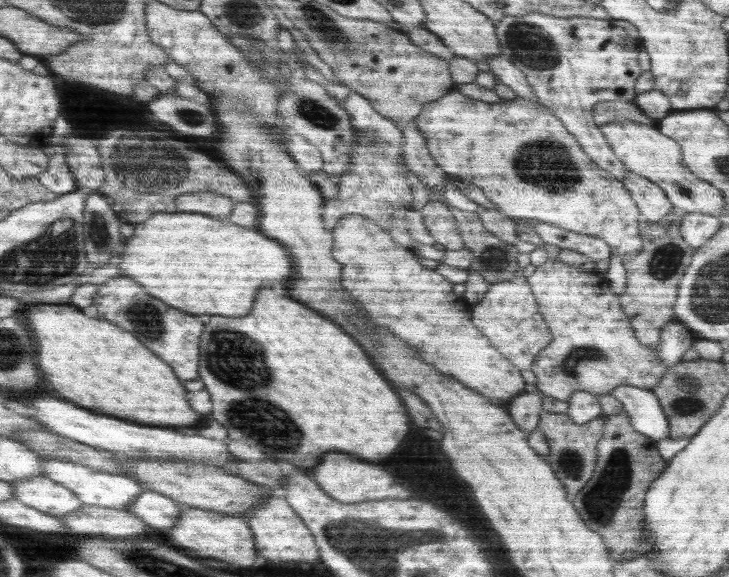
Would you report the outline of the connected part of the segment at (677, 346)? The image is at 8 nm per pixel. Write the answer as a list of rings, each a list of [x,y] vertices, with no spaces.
[[[676,319],[662,327],[656,350],[667,370],[683,361],[684,354],[692,350],[693,341],[690,329]]]

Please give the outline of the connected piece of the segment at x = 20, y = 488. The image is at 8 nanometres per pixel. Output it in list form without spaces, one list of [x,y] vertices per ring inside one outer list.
[[[46,477],[14,479],[9,484],[13,488],[13,498],[40,512],[60,516],[84,506],[69,488]]]

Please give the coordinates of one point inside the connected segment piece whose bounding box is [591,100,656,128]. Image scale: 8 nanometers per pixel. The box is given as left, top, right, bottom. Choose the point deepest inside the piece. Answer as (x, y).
(604, 112)

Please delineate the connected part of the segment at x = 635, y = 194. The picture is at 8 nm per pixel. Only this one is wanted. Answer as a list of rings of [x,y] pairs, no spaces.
[[[626,171],[622,185],[629,191],[643,220],[654,224],[654,222],[664,220],[664,216],[668,216],[674,211],[666,194],[658,185],[653,184],[644,176]]]

